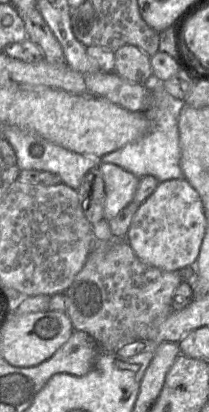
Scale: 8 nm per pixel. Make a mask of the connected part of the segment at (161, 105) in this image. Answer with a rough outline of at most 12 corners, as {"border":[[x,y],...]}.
{"border":[[154,74],[149,132],[108,153],[138,178],[183,179],[178,121],[184,102]]}

